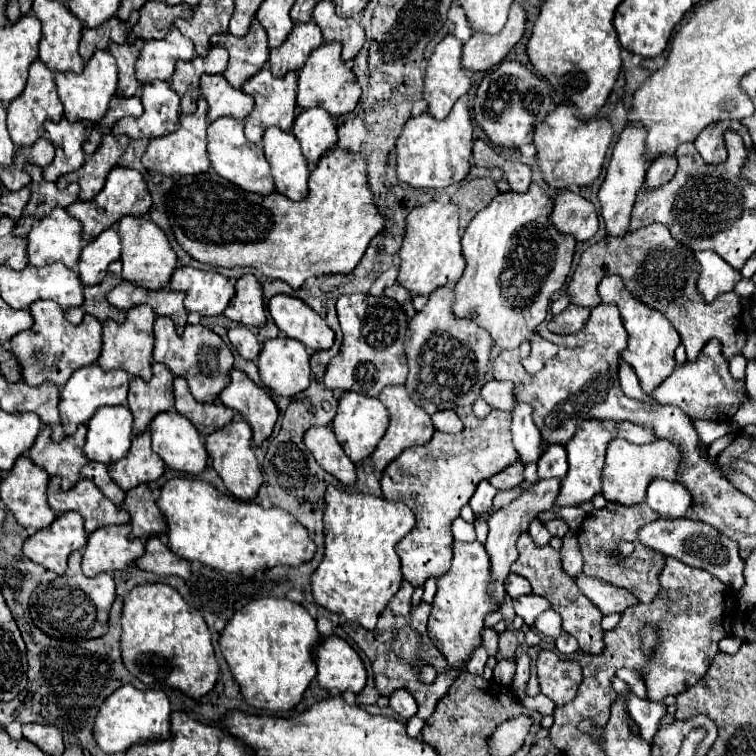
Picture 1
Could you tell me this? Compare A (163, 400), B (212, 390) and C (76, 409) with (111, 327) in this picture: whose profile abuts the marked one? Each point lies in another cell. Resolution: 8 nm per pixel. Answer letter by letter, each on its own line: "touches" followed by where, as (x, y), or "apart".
A: touches (143, 378)
B: touches (153, 339)
C: touches (114, 368)

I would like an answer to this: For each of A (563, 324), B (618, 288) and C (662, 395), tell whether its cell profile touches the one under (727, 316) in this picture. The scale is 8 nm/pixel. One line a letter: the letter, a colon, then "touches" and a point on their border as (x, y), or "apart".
A: touches (580, 305)
B: touches (640, 300)
C: touches (705, 344)

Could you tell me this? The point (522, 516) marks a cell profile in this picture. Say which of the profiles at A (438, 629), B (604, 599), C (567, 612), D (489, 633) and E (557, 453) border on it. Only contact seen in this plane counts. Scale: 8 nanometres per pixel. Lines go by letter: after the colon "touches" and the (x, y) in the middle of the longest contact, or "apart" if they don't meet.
A: touches (490, 575)
B: apart
C: touches (516, 549)
D: apart
E: touches (551, 478)

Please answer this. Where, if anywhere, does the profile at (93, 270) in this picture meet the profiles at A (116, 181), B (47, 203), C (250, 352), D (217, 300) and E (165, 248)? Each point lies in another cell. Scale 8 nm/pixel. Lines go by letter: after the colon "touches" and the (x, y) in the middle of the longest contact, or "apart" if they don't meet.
A: touches (100, 233)
B: apart
C: apart
D: apart
E: touches (120, 242)

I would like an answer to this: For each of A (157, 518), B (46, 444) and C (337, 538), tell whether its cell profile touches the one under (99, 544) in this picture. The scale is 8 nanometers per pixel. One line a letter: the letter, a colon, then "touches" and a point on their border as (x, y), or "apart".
A: touches (134, 537)
B: apart
C: apart

